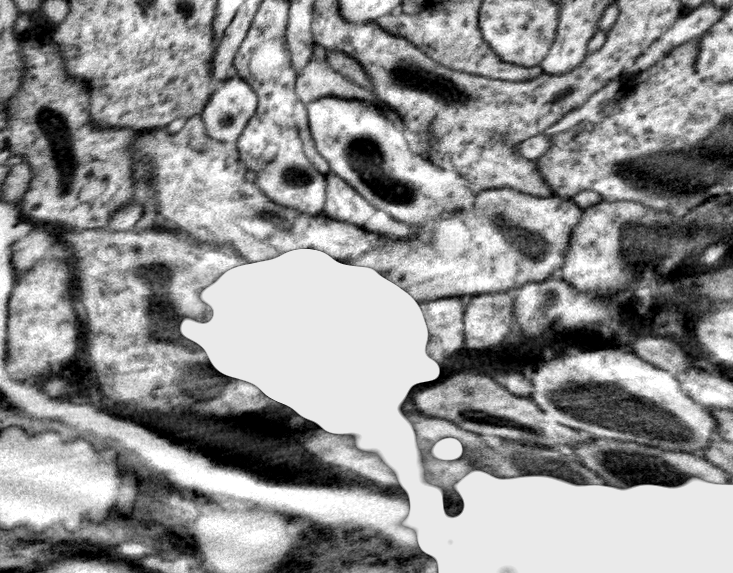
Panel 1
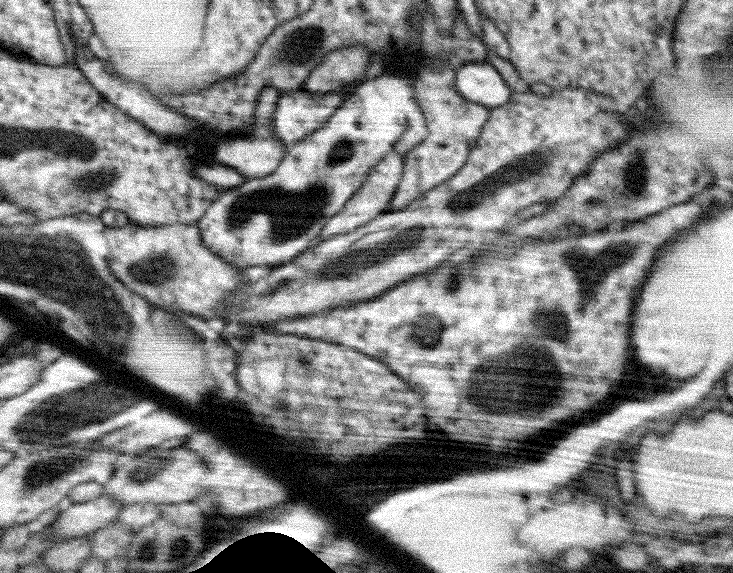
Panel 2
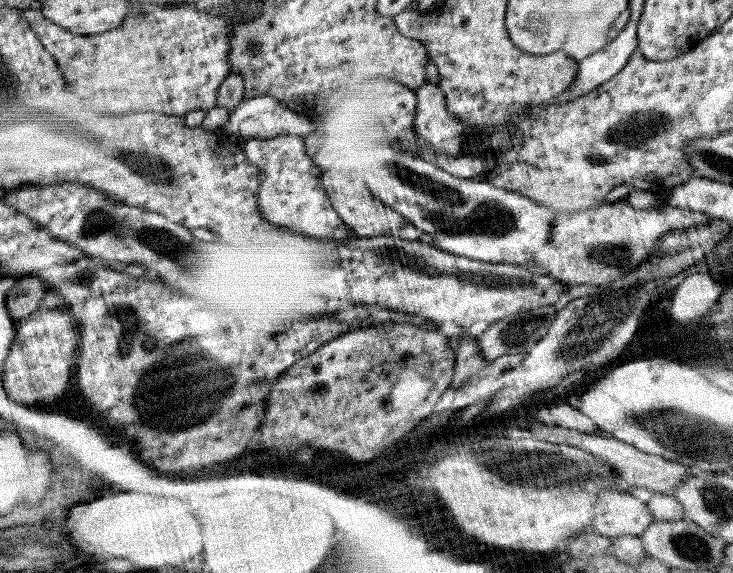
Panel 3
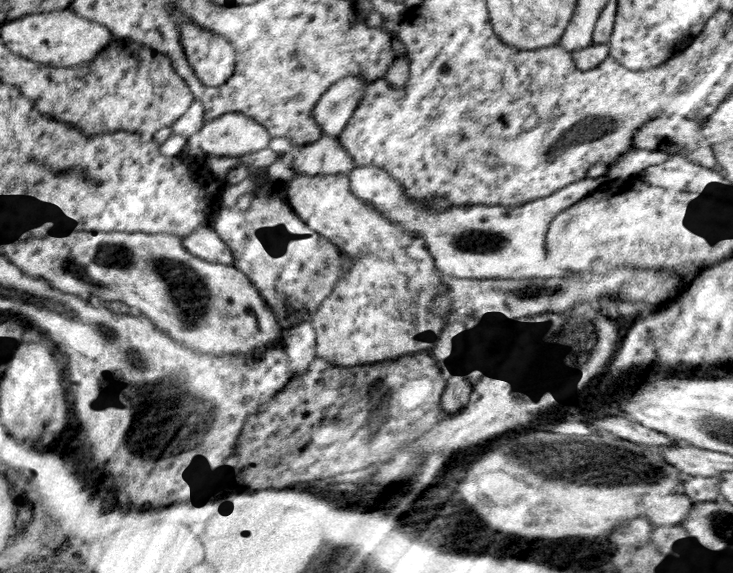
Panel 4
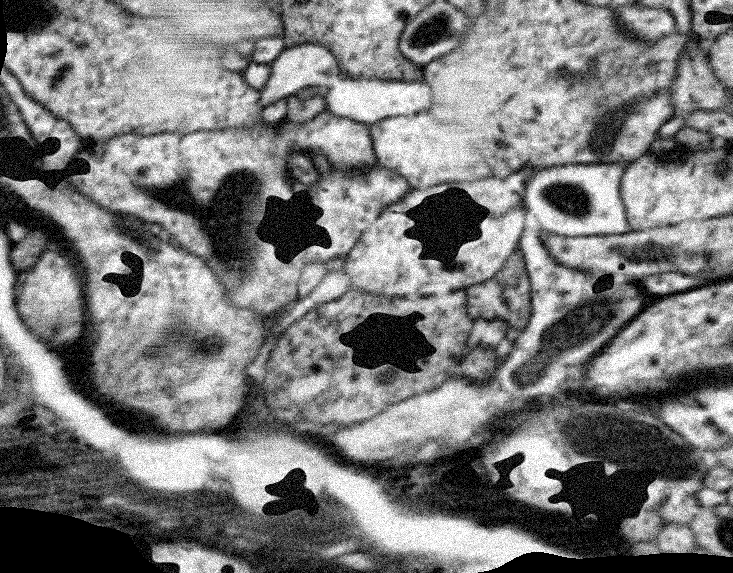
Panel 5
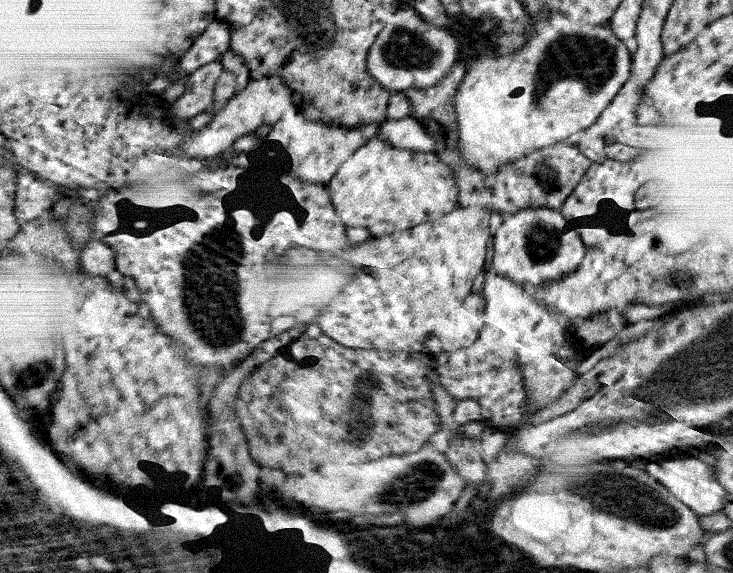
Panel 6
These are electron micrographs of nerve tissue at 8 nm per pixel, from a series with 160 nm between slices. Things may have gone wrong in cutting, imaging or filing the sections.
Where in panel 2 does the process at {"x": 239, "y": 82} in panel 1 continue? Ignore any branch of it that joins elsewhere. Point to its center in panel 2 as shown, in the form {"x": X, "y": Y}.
{"x": 479, "y": 83}

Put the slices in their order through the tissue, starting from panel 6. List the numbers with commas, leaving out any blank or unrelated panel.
6, 5, 4, 3, 2, 1

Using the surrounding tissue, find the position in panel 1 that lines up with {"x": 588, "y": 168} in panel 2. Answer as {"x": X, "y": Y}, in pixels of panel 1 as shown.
{"x": 119, "y": 188}

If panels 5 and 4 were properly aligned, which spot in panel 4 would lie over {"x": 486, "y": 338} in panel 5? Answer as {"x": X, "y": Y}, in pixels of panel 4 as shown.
{"x": 459, "y": 391}

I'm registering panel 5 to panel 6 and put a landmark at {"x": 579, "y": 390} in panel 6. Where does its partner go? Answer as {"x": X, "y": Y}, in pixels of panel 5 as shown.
{"x": 601, "y": 333}

